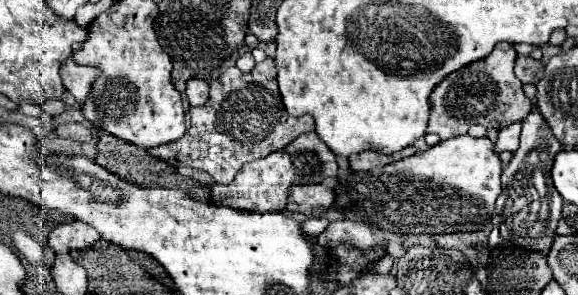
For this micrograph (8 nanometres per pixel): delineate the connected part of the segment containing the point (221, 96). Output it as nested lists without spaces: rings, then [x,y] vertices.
[[[267,57],[263,63],[257,63],[253,71],[241,73],[237,67],[229,67],[219,79],[211,81],[211,91],[209,91],[209,101],[199,107],[191,107],[191,129],[175,143],[167,143],[161,147],[151,147],[149,153],[157,159],[167,161],[173,167],[179,165],[189,165],[201,171],[207,171],[217,183],[231,183],[233,175],[249,161],[261,159],[269,155],[271,151],[277,151],[285,145],[289,145],[297,135],[311,131],[313,129],[313,119],[309,115],[303,117],[291,117],[285,111],[285,105],[281,103],[281,93],[277,87],[275,79],[275,61],[273,57]]]

